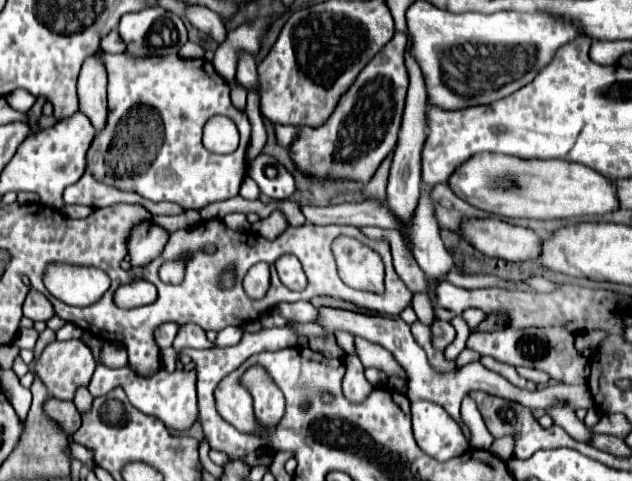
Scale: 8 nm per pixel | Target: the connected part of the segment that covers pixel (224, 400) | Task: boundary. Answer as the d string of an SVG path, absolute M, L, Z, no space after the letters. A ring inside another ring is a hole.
M239 366L235 372L231 372L219 382L215 390L217 410L237 430L255 432L255 428L259 426L255 424L255 418L253 418L251 394L245 392L245 386L239 382L239 372L245 372L245 366Z

